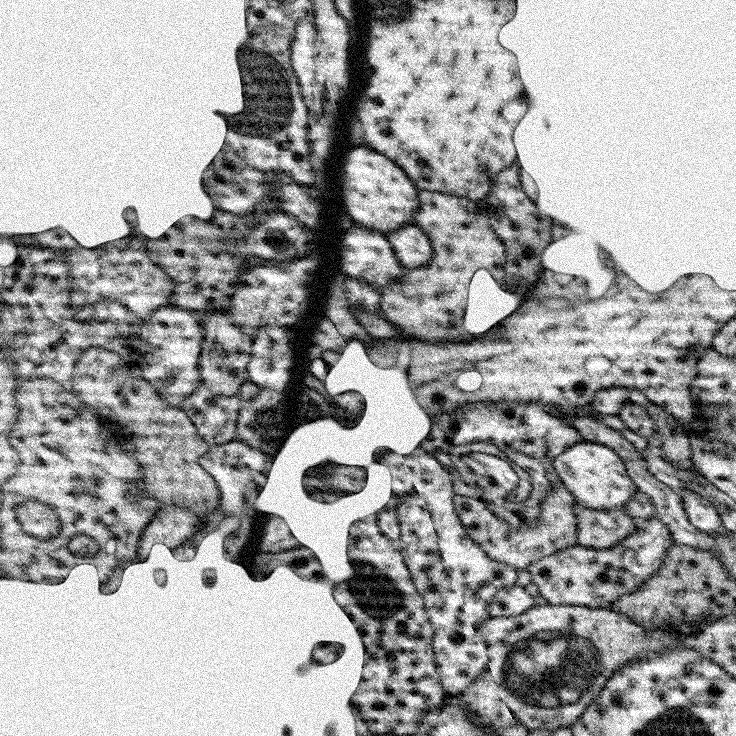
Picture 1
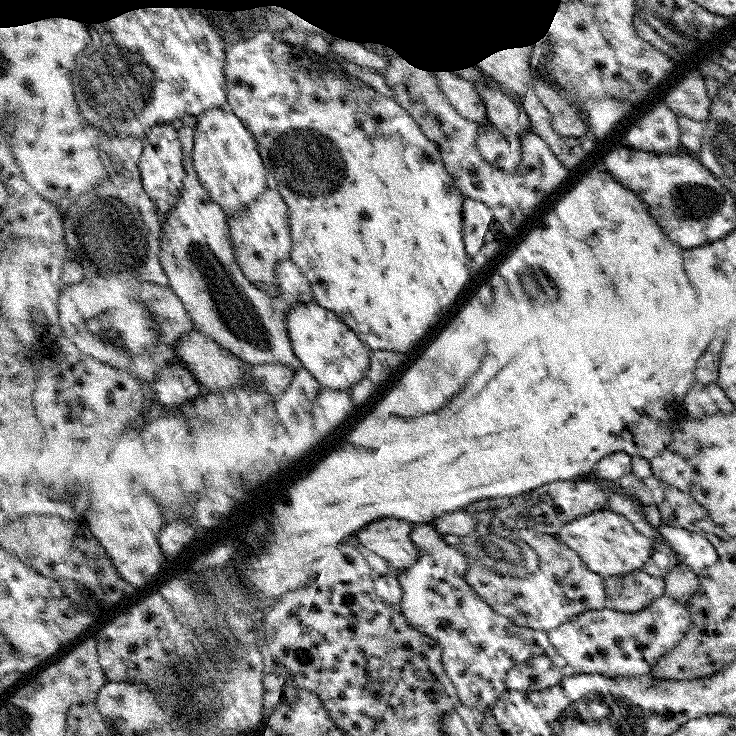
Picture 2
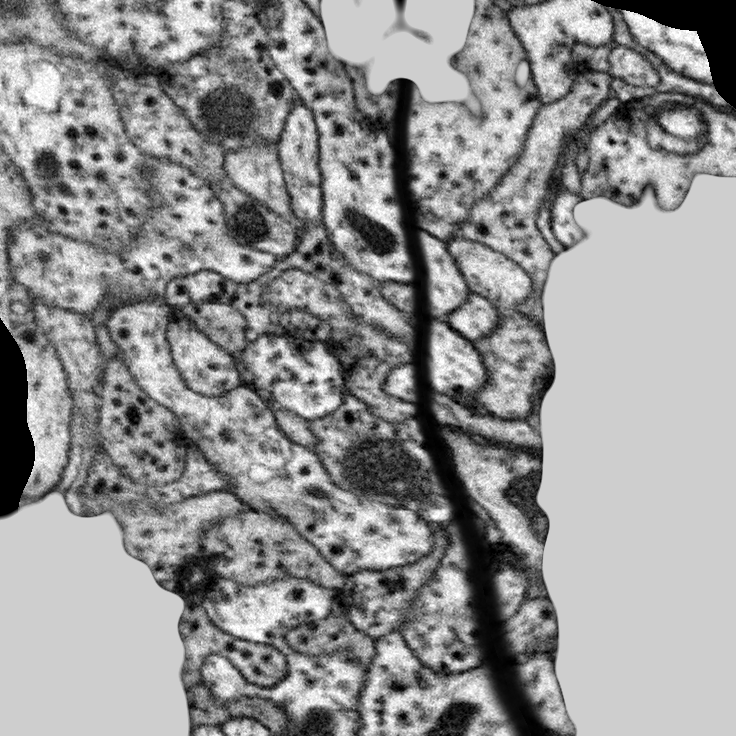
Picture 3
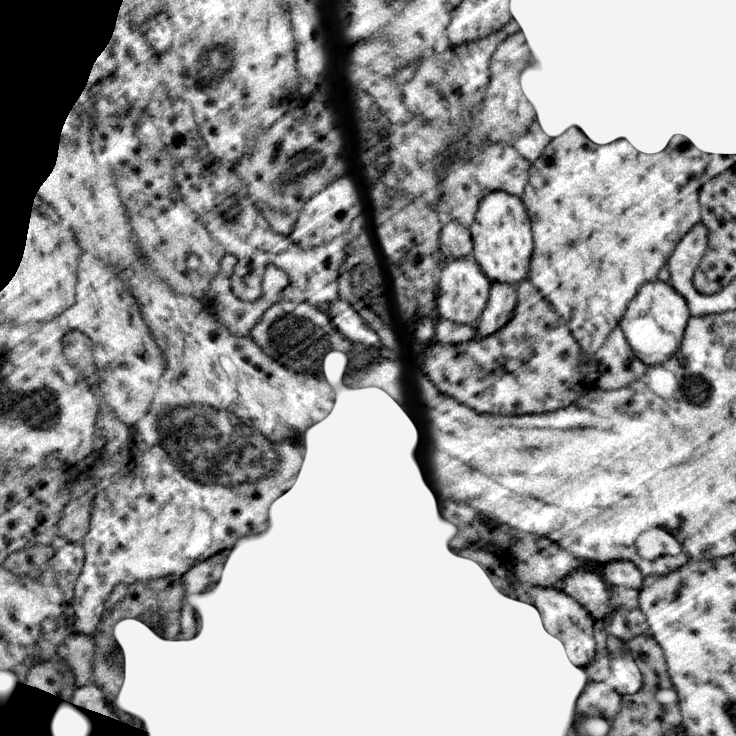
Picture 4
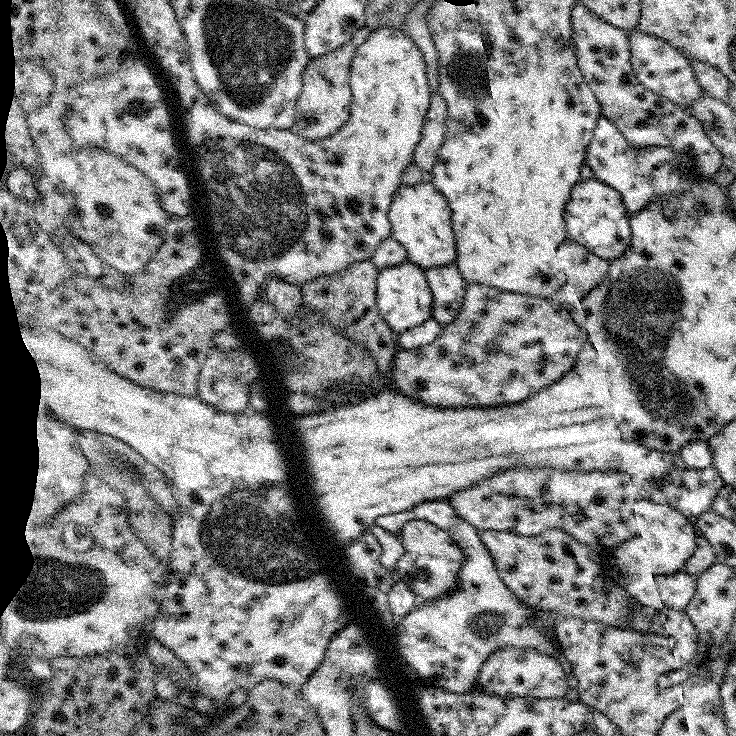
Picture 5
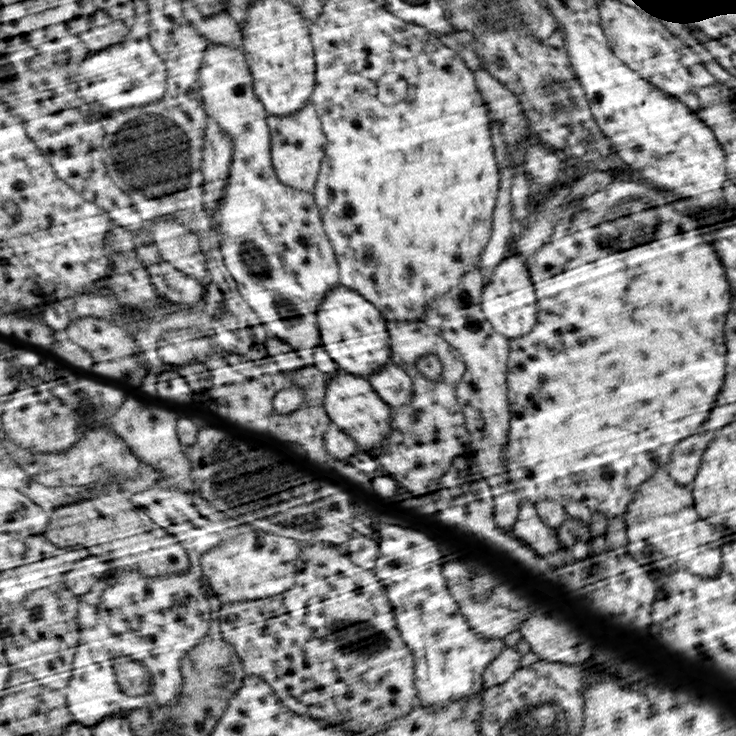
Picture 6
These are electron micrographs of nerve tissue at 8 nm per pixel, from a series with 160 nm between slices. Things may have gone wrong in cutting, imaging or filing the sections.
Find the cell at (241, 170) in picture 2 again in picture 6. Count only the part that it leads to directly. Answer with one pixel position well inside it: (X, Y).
(276, 37)

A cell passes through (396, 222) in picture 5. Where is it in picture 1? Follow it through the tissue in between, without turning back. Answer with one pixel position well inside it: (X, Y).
(371, 187)

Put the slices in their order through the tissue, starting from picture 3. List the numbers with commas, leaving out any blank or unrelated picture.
3, 6, 1, 2, 4, 5

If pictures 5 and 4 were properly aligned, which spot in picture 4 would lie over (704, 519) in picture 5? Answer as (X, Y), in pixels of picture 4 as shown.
(612, 640)

